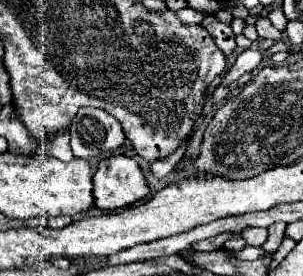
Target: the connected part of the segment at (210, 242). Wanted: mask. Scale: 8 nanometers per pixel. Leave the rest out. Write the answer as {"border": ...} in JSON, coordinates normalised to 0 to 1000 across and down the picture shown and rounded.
{"border":[[[729,844],[703,866],[677,866],[677,873],[650,873],[650,888],[630,888],[637,909],[716,909],[716,902],[736,902],[736,880],[762,866],[762,844]]]}

